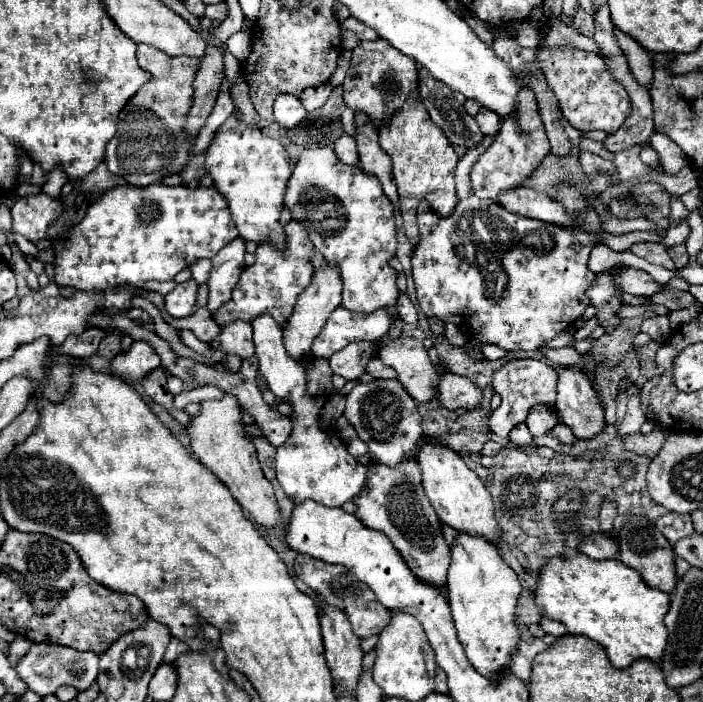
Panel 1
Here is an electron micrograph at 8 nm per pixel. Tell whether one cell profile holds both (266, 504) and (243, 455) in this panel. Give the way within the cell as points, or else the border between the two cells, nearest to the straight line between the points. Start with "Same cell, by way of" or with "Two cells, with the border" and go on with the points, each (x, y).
Same cell, by way of (250, 480)

